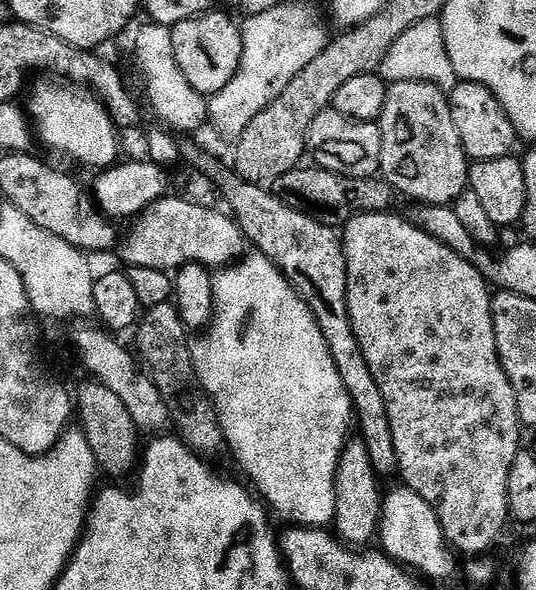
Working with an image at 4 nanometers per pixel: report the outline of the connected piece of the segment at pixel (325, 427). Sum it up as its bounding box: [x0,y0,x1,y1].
[193,253,354,529]

